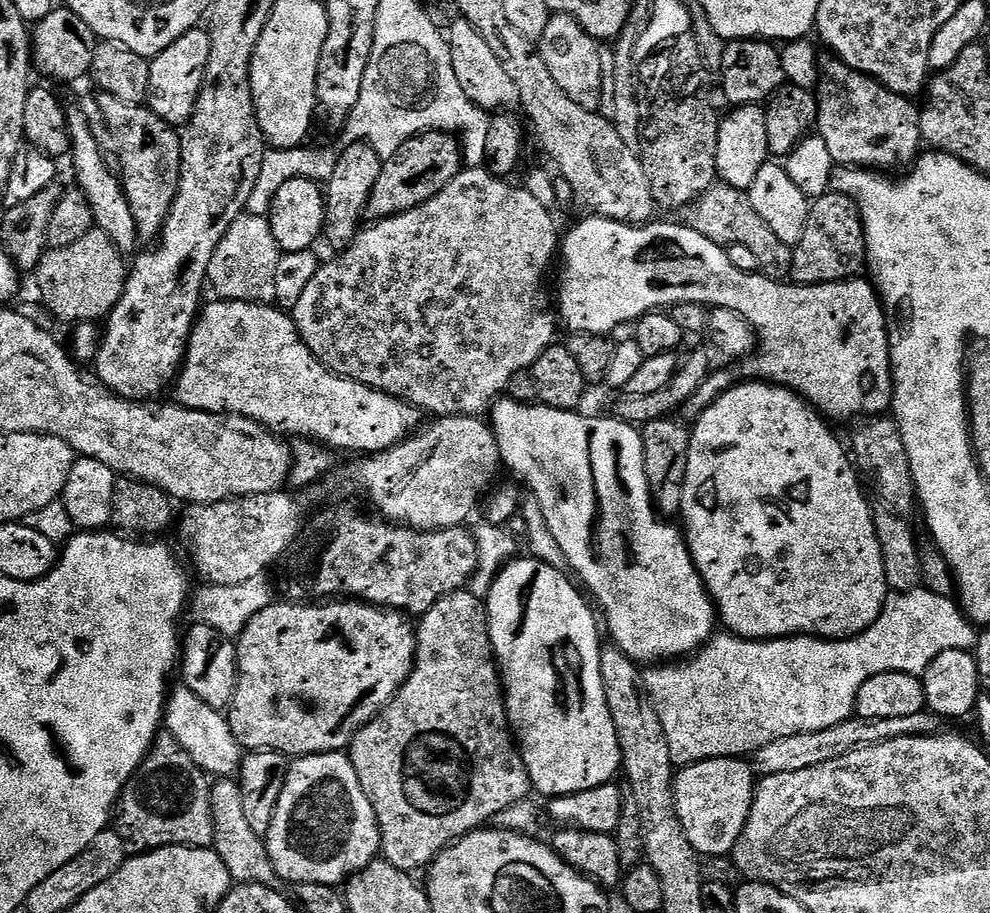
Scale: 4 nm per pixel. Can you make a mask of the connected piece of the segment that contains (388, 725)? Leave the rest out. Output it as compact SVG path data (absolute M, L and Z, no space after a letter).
M467 590L451 592L419 617L416 628L416 665L412 667L412 673L396 691L395 698L367 726L356 731L351 744L346 749L346 755L358 774L358 782L362 782L362 790L366 790L366 798L370 798L370 806L374 806L374 814L380 827L380 852L383 859L388 860L390 866L409 874L416 874L419 868L427 869L445 848L455 844L468 833L485 827L507 807L529 799L532 783L508 723L508 708L504 705L502 677L496 663L496 653L492 650L492 640L488 636L488 610L481 597Z

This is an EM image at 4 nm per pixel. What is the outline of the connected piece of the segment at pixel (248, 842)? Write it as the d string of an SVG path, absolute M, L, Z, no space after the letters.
M220 778L212 784L210 806L214 814L214 838L212 848L222 858L226 870L236 884L267 884L277 883L278 877L272 859L268 853L265 837L254 834L249 826L242 803L242 790L239 783L232 778Z

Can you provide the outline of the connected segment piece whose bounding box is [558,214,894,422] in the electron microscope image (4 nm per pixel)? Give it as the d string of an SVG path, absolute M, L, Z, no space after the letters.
M595 214L587 217L581 224L573 226L562 240L562 264L564 260L564 281L560 284L560 296L558 292L558 316L569 329L569 333L589 332L595 336L612 334L619 324L631 325L633 322L645 316L647 312L664 310L669 307L670 302L699 301L707 302L712 308L729 308L738 310L746 318L746 322L752 324L756 331L758 347L747 361L749 377L760 382L775 384L782 388L790 388L797 396L803 396L817 412L823 414L829 421L852 420L857 418L871 418L887 413L892 407L892 363L890 362L890 345L888 344L888 317L884 315L884 305L878 295L877 289L867 279L857 278L855 280L843 280L833 284L793 284L771 280L760 272L743 272L730 262L727 251L715 244L710 238L696 233L687 223L680 224L656 224L649 222L642 225L623 224L617 220L608 220L605 216Z

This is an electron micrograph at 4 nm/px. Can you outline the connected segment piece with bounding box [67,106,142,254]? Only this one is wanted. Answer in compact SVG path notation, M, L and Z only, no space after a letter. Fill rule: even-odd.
M72 106L67 109L68 132L72 136L72 147L70 149L70 161L76 167L76 180L79 191L86 194L90 202L90 208L94 210L94 225L118 250L125 254L132 254L141 247L142 237L138 226L134 222L134 213L130 210L128 196L124 192L124 185L121 177L112 173L109 157L98 146L86 118L79 106Z

